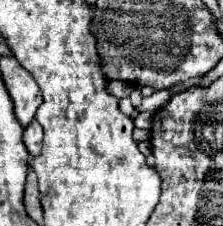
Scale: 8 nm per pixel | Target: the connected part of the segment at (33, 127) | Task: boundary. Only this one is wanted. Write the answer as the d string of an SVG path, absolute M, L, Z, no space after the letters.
M33 120L27 128L25 128L25 134L23 134L23 142L25 142L25 148L29 150L31 156L37 156L41 152L41 140L43 140L43 128L37 120Z

